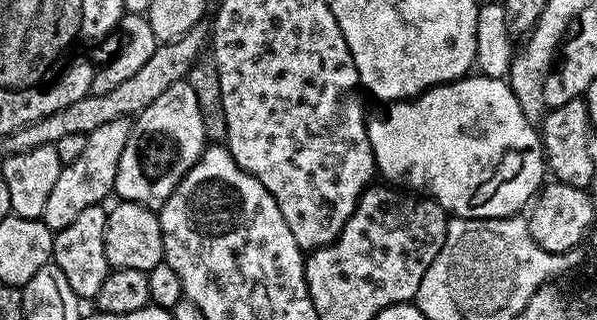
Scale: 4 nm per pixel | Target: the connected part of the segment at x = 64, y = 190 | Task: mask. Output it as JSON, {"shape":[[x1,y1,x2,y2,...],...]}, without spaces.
{"shape":[[121,118,111,120,109,124,100,124,100,128,86,135,84,153,63,165,41,216,42,223,49,230,57,232,68,228,68,224,72,224,72,220,76,220,76,216,80,216,84,208,105,203,105,198,111,197,120,164,120,152,124,152,124,144,128,144,130,123,131,119]]}

